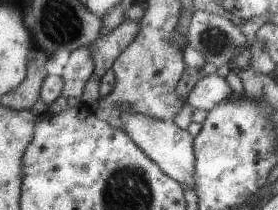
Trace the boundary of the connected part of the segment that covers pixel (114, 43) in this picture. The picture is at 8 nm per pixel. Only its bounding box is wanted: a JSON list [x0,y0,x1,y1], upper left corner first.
[89,20,140,75]

